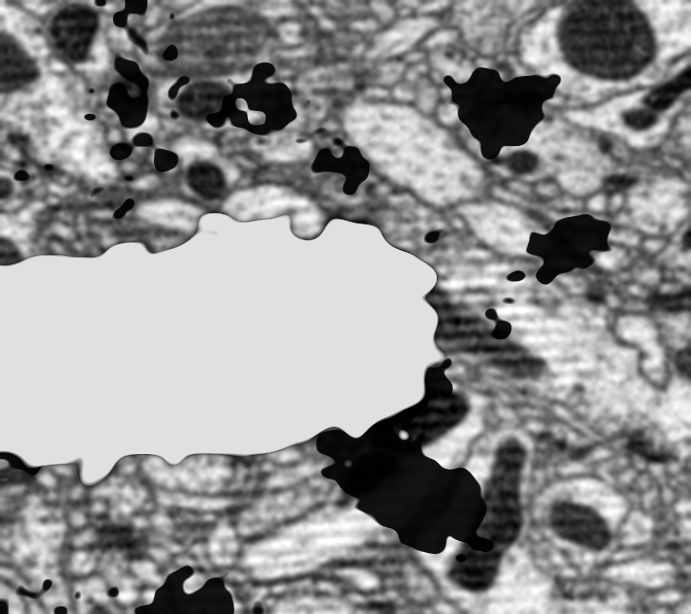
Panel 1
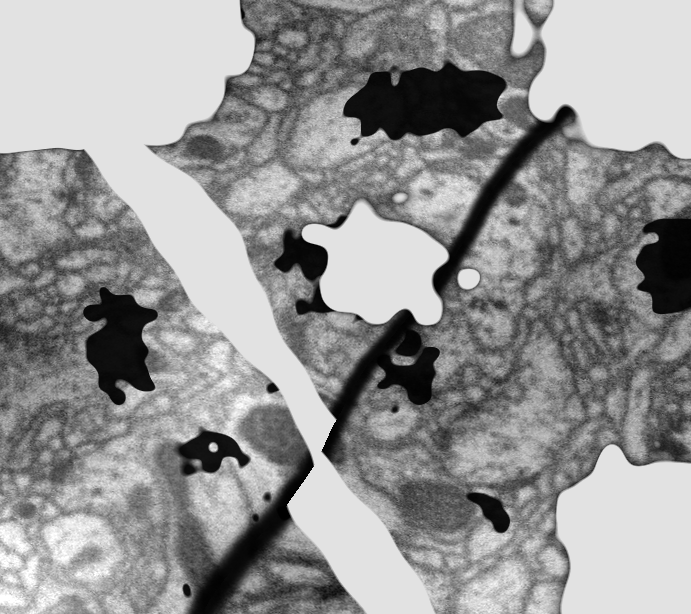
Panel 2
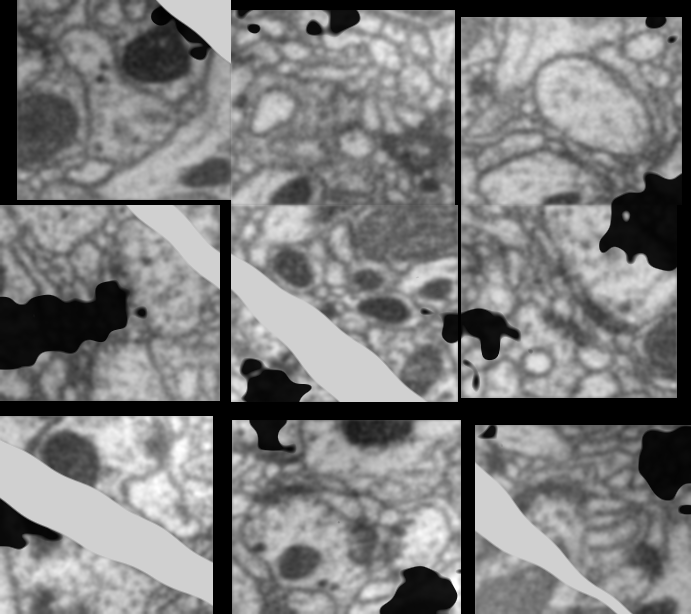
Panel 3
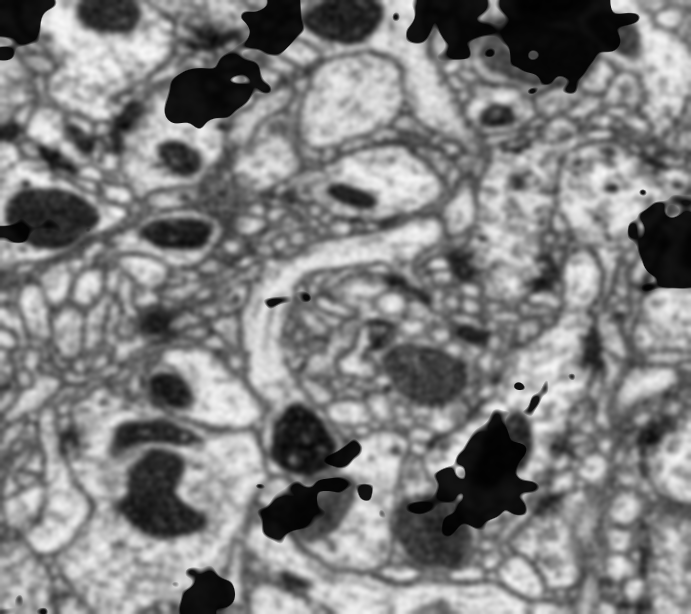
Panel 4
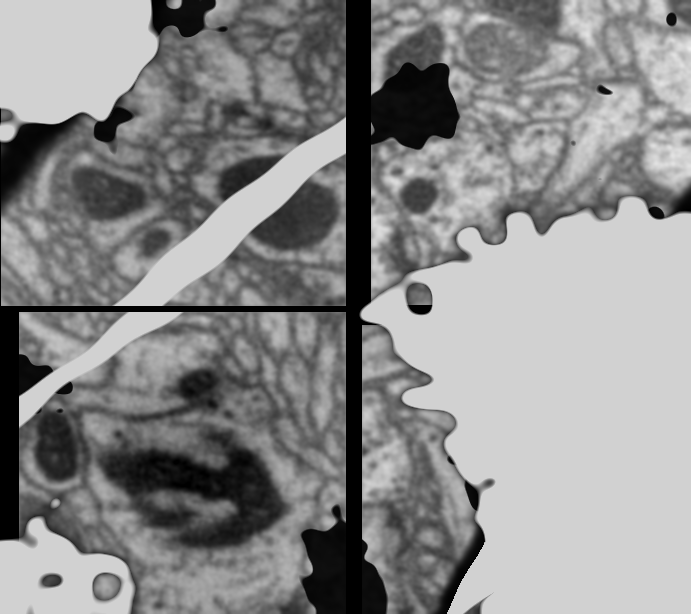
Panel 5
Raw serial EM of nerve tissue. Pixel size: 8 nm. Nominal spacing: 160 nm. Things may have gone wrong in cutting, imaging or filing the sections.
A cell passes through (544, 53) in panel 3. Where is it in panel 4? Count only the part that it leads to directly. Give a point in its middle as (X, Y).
(384, 17)

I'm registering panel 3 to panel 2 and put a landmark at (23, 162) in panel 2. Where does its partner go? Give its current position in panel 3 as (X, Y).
(442, 544)

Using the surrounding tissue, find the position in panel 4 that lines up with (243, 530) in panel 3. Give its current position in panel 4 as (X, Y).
(228, 124)

